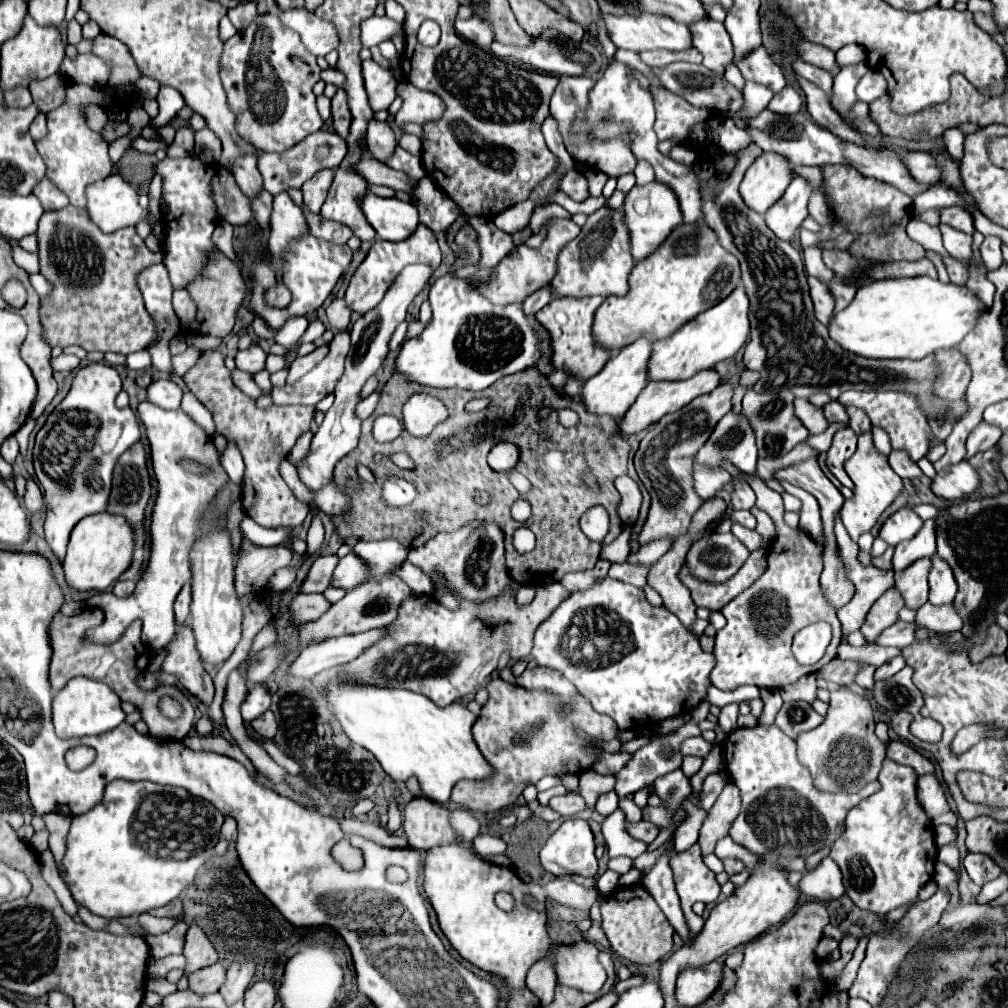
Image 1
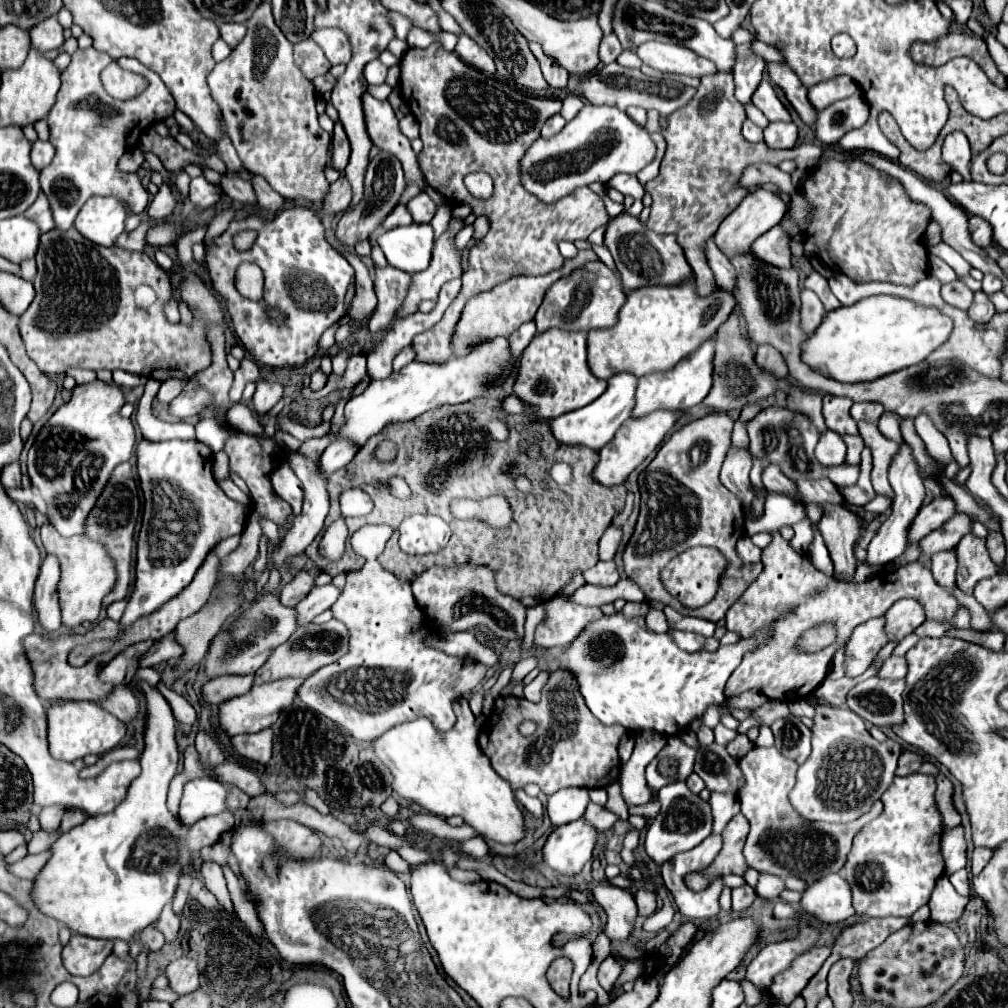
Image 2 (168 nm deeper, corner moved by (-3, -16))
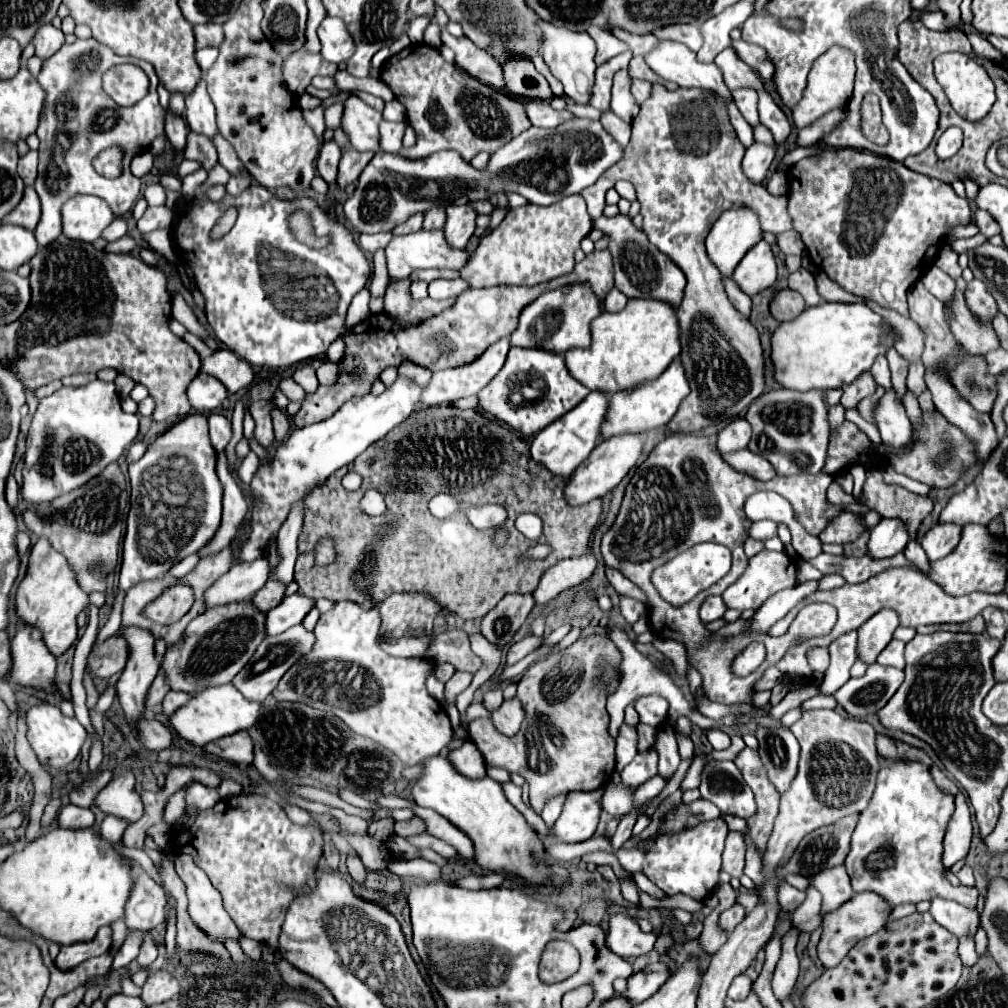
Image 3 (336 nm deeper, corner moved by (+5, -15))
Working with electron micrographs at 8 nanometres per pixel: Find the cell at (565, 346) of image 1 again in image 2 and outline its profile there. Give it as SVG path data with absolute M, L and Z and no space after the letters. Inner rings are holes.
M554 328L534 336L526 346L512 390L516 398L536 412L538 418L552 420L594 402L606 390L606 382L594 378L588 370L586 332L560 332Z

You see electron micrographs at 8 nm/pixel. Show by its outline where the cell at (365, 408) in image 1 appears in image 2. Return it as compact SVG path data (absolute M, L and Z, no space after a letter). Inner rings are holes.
M338 440L334 444L330 444L330 448L326 448L326 452L322 454L320 462L318 462L318 468L330 476L332 472L344 468L356 454L358 448L354 448L354 444L346 444L344 440Z

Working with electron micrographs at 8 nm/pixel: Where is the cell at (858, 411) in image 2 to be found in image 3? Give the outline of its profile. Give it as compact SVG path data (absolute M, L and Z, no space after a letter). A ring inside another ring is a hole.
M864 373L864 375L858 377L854 383L850 383L850 385L844 387L844 395L842 395L842 399L840 399L840 405L842 405L844 409L854 409L864 397L874 395L876 387L878 387L878 385L876 385L876 381L872 379L872 375L870 375L870 373Z

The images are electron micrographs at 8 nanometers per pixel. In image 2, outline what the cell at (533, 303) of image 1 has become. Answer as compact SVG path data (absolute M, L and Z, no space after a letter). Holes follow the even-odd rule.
M526 322L526 324L522 324L514 334L508 336L508 342L510 342L510 356L512 356L510 360L518 362L522 350L530 344L530 340L534 338L534 334L536 334L536 324L534 324L534 322Z

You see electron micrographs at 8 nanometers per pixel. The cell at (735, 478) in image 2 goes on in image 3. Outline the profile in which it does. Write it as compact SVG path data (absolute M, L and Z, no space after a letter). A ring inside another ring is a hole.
M744 417L734 419L730 425L726 425L722 431L718 431L718 449L720 453L732 453L746 449L750 443L750 423Z

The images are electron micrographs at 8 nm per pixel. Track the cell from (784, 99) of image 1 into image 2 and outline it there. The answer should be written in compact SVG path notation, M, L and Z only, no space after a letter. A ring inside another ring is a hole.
M794 122L790 124L768 124L764 130L764 142L770 150L780 150L780 148L794 148L798 138L798 128Z

